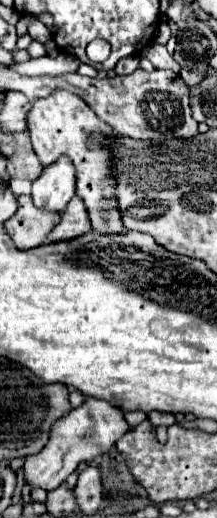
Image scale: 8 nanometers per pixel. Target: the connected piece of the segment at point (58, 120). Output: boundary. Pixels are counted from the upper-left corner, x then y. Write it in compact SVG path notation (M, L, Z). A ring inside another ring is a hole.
M54 90L54 94L50 94L48 98L32 100L32 108L26 120L28 120L28 132L32 138L34 152L38 154L42 166L52 164L60 154L66 154L74 162L76 194L84 200L88 208L92 230L98 230L102 234L124 232L124 226L120 222L120 212L114 200L114 178L110 172L110 154L106 148L88 146L88 136L92 132L114 136L112 128L106 122L102 122L82 98L66 90Z

